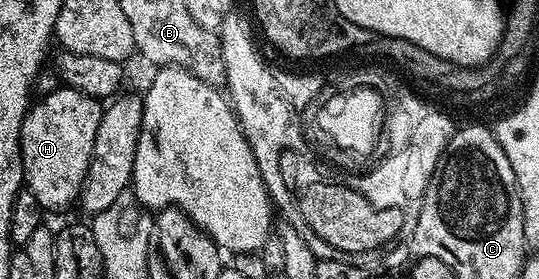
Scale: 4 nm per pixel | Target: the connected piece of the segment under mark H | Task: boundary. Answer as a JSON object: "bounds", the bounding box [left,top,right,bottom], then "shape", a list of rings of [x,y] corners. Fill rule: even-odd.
{"bounds":[21,85,102,212],"shape":[[[63,85],[55,93],[40,96],[25,115],[21,130],[24,186],[46,212],[61,211],[78,202],[87,165],[91,161],[91,149],[95,149],[95,132],[99,129],[102,110],[102,104],[98,100]]]}

